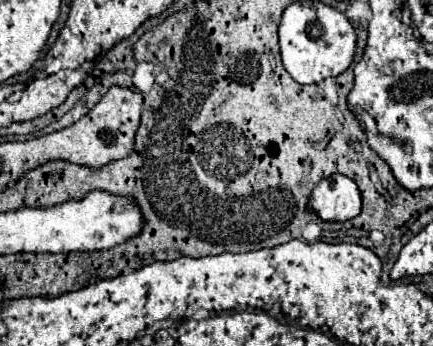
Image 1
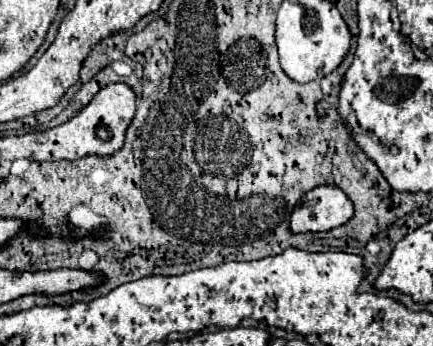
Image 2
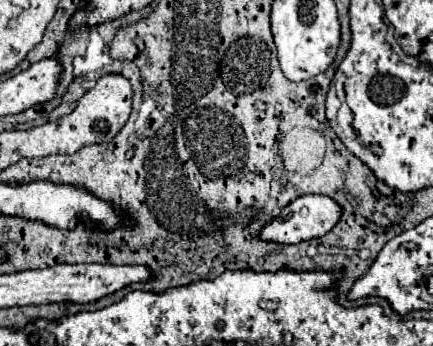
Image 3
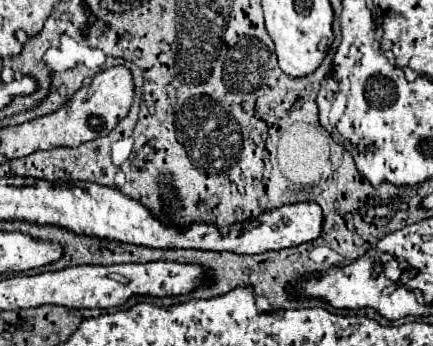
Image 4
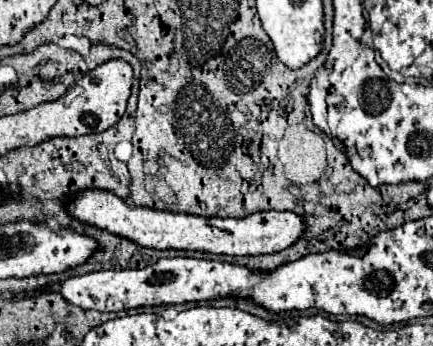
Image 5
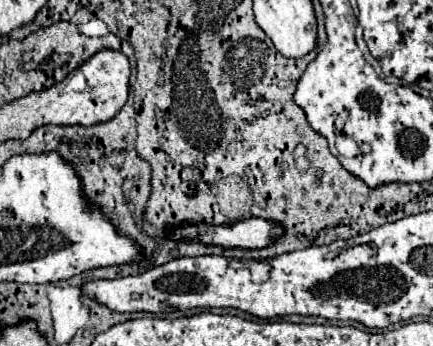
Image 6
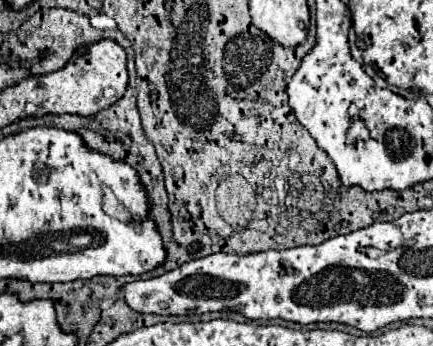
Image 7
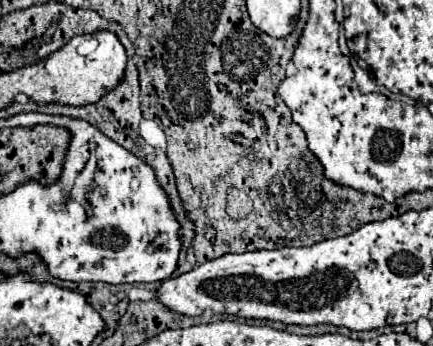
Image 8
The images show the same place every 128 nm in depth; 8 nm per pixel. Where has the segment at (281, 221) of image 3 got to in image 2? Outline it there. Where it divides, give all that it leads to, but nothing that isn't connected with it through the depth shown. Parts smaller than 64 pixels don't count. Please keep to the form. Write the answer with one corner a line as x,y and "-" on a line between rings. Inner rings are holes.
318,186
302,196
290,214
290,232
326,232
346,224
354,214
352,202
340,188

